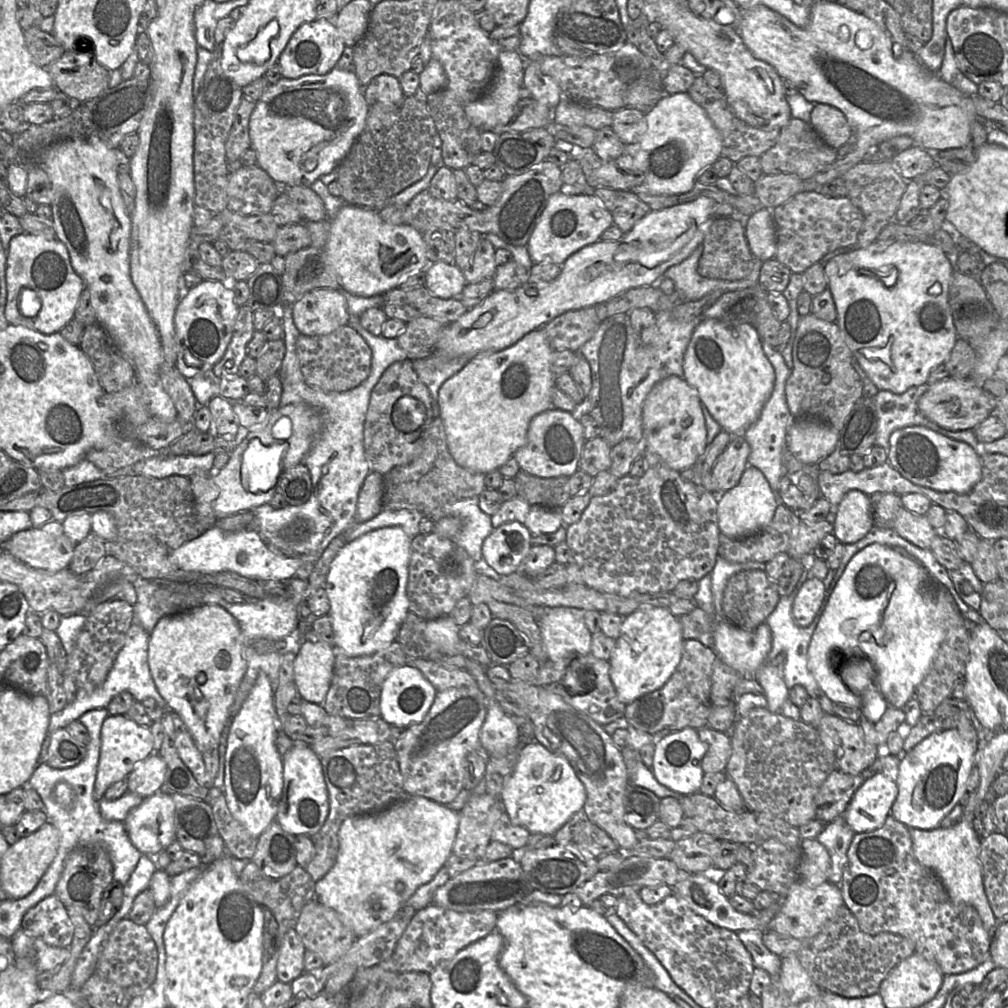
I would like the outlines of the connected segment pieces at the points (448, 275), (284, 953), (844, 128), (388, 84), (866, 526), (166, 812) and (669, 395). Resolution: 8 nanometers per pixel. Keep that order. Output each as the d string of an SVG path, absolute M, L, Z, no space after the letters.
M430 263L424 270L425 287L432 295L442 298L459 298L467 282L455 264Z
M291 929L283 938L278 964L277 964L277 980L290 984L299 978L304 969L304 953L306 948L302 943L296 929Z
M818 103L814 106L809 124L824 142L834 149L843 146L852 135L843 112L828 104Z
M381 74L364 87L364 97L369 106L376 103L401 106L405 99L399 79L392 75Z
M849 491L833 511L833 535L844 545L859 541L874 526L872 499L862 491Z
M165 791L144 798L130 810L124 825L130 841L142 855L165 851L176 840L174 812L174 801Z
M675 375L668 376L653 386L643 403L642 422L644 447L656 453L667 467L675 471L681 472L692 468L708 445L701 400L697 391L684 378Z

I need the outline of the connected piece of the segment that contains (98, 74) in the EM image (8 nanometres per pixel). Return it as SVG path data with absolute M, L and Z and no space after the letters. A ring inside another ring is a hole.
M85 51L65 52L47 70L59 92L87 102L109 88L110 72Z

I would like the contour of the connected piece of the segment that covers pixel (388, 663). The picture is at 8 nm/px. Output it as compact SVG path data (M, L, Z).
M398 642L367 656L348 656L335 649L333 678L322 706L327 714L348 720L378 718L381 716L380 697L382 684L389 672L406 664L405 655Z

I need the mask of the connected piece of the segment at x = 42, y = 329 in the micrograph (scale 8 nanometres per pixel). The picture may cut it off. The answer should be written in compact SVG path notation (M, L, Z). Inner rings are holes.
M24 232L11 239L7 250L7 301L4 311L9 324L46 335L59 332L75 318L76 307L85 287L84 280L71 264L68 249L56 237ZM23 288L33 290L38 296L40 307L33 317L24 316L20 311L19 295Z

